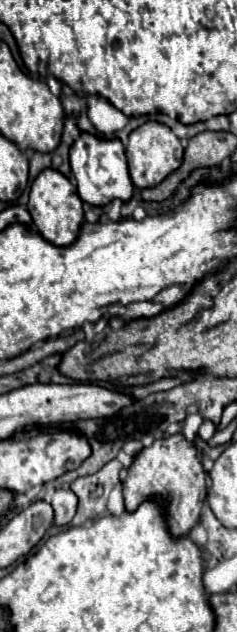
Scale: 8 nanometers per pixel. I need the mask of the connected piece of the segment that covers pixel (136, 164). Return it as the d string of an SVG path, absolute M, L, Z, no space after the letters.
M149 121L145 125L141 125L139 129L135 129L129 135L129 143L127 143L127 161L129 161L129 175L133 179L133 185L137 189L149 189L149 187L157 187L163 179L167 179L167 175L171 175L173 171L177 171L183 163L183 145L181 141L173 135L173 131L161 123Z

